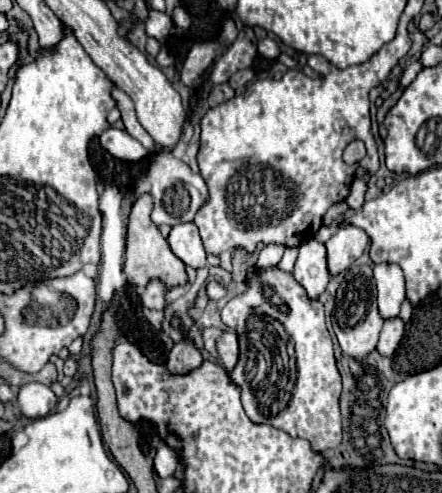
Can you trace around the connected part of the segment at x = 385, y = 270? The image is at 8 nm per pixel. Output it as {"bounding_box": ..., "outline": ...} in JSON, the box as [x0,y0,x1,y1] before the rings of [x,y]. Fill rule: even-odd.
{"bounding_box":[373,265,405,319],"outline":[[[375,265],[373,267],[377,283],[377,305],[383,319],[395,319],[399,307],[405,299],[405,281],[399,265]]]}

